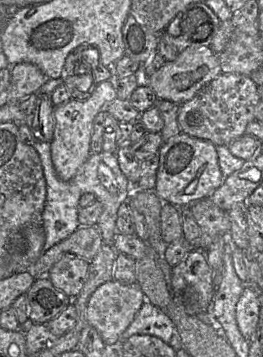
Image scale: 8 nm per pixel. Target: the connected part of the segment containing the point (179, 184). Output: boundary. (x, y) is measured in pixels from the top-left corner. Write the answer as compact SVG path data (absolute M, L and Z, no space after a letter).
M180 133L159 149L159 166L154 191L165 203L177 207L190 206L197 201L208 198L219 188L224 177L219 167L216 146L210 141Z

